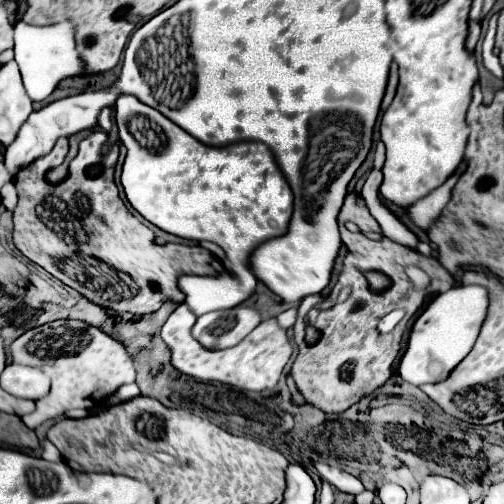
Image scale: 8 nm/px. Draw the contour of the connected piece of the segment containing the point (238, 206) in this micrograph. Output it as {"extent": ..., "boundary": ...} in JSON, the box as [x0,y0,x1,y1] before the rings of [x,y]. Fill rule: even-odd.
{"extent":[114,96,292,316],"boundary":[[[120,96],[114,108],[120,140],[128,150],[122,168],[122,186],[132,208],[136,208],[148,222],[164,232],[196,242],[210,240],[222,246],[226,252],[226,271],[223,273],[216,276],[182,275],[178,280],[180,290],[186,294],[188,308],[202,316],[210,310],[234,308],[250,298],[258,284],[258,278],[250,268],[252,252],[266,240],[282,236],[288,230],[292,216],[292,190],[288,188],[288,182],[284,180],[284,174],[280,172],[270,148],[260,142],[234,142],[220,148],[206,146],[134,96]]]}

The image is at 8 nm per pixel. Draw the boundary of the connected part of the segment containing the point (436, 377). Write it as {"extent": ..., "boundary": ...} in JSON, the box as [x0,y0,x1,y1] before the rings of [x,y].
{"extent":[398,286,488,386],"boundary":[[[454,286],[452,290],[436,296],[412,326],[406,354],[398,366],[400,376],[414,386],[446,380],[472,350],[486,312],[488,290],[482,286]]]}

